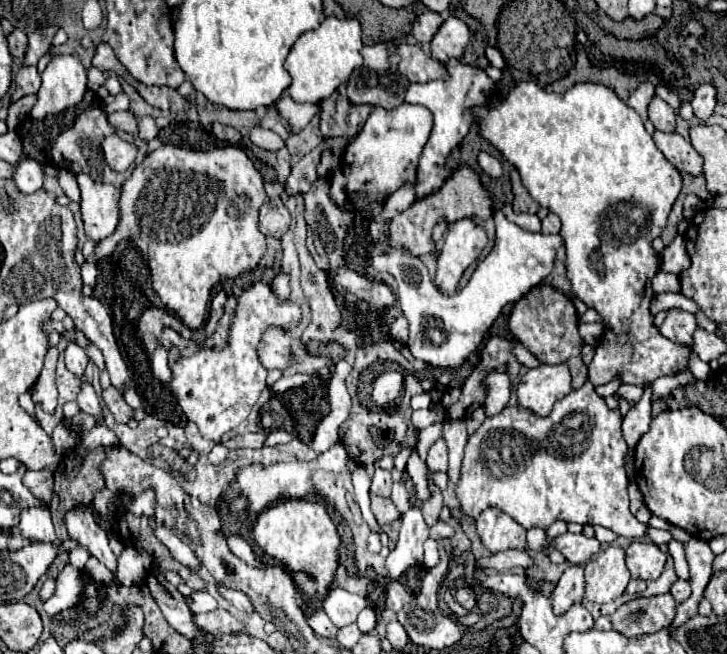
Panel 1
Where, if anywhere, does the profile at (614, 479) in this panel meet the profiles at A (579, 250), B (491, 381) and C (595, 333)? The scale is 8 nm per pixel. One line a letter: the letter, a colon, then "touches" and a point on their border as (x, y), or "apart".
A: touches (591, 383)
B: touches (496, 414)
C: apart

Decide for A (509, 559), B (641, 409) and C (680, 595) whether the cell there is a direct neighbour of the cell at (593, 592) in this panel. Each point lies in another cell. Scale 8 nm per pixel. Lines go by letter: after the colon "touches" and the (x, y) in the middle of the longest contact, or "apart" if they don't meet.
A: apart
B: apart
C: apart

